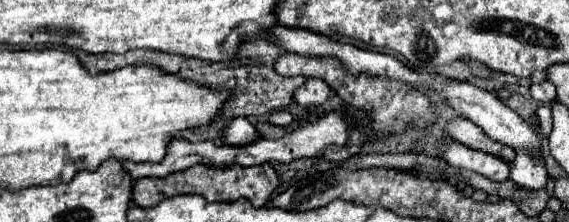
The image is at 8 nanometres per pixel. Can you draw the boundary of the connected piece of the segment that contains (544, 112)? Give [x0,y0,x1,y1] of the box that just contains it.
[537,106,553,136]

